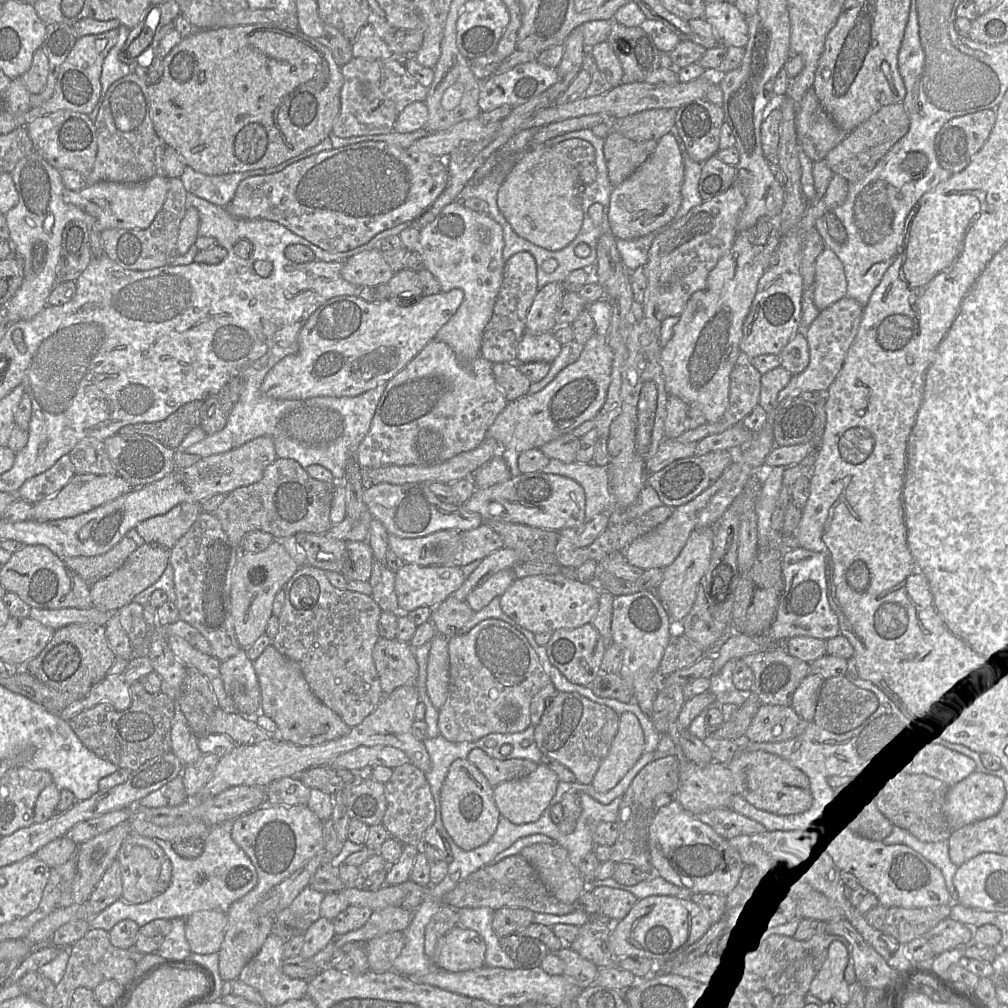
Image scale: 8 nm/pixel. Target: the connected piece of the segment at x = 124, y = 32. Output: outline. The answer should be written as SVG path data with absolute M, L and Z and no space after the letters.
M120 24L120 26L118 27L117 42L110 49L104 59L102 65L102 73L100 77L101 93L93 111L87 114L94 123L104 100L105 94L110 85L116 80L130 74L133 71L134 66L130 66L119 59L119 52L124 46L129 33L130 29L127 26Z

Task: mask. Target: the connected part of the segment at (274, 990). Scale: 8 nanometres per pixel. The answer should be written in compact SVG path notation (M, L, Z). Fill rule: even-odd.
M273 932L268 935L259 952L242 969L239 980L257 989L269 1007L289 1000L306 997L308 981L284 974L285 942Z

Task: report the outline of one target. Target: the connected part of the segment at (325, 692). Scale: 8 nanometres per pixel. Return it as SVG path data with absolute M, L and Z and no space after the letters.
M310 565L299 567L284 585L284 604L278 616L278 632L271 645L284 656L297 662L312 693L338 714L349 727L359 725L383 699L380 679L372 652L380 638L380 607L369 595L334 587L325 571Z

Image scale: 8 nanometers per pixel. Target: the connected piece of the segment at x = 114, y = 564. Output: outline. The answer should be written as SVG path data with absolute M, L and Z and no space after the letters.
M126 535L112 549L95 556L61 558L89 586L119 569L139 546Z

